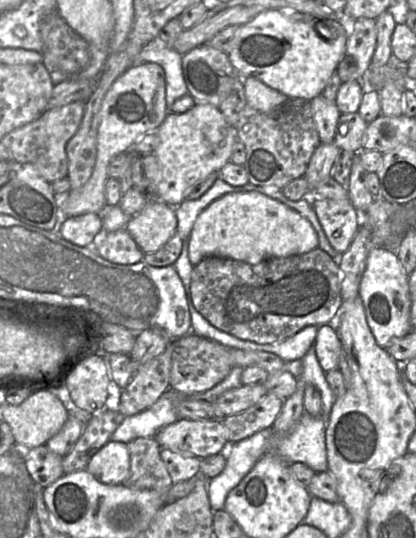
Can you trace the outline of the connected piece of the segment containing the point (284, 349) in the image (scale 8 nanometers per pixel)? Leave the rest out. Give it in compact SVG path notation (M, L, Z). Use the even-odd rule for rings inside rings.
M307 326L291 337L269 344L258 344L253 341L242 340L222 330L220 330L220 334L230 339L222 340L222 345L227 348L270 352L287 362L301 360L306 355L310 347L314 345L318 327L320 326Z

